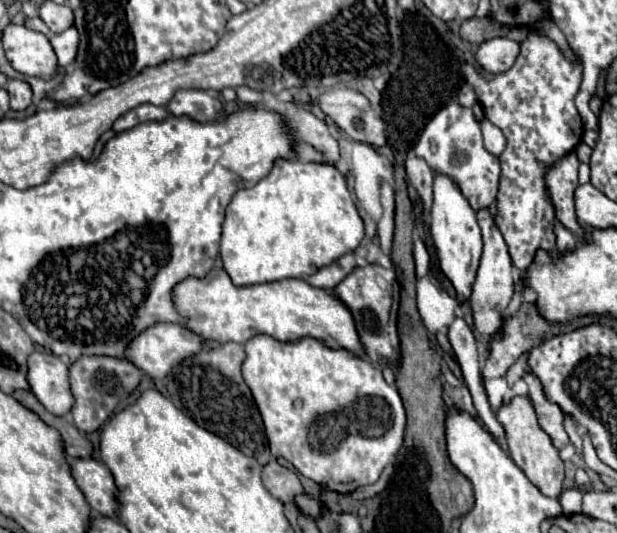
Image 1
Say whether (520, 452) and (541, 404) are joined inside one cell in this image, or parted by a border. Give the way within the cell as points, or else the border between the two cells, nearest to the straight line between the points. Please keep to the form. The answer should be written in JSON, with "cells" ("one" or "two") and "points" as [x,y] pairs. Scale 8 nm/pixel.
{"cells":"two","points":[[528,396],[535,409],[539,426],[549,434],[552,445],[558,449]]}

